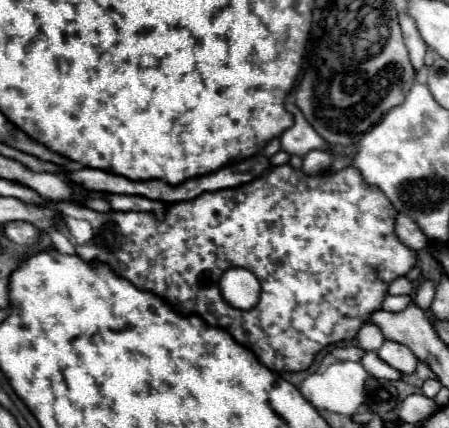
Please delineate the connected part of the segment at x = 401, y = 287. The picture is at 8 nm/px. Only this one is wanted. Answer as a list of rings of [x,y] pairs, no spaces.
[[[396,278],[390,288],[388,288],[388,294],[410,294],[412,292],[412,282],[408,278]]]

